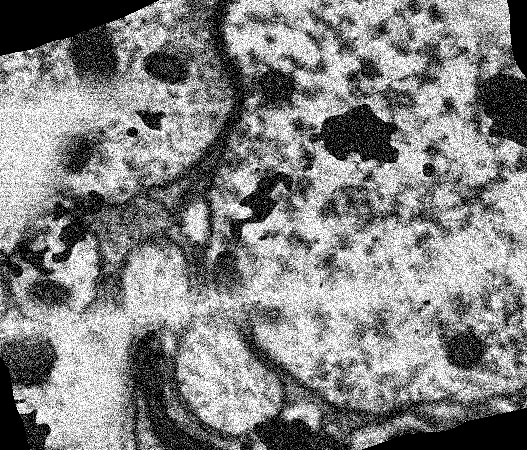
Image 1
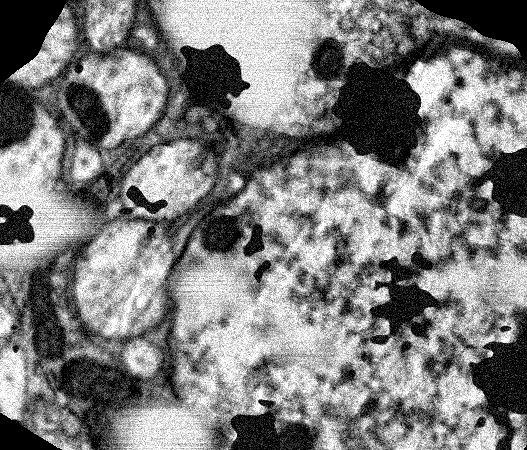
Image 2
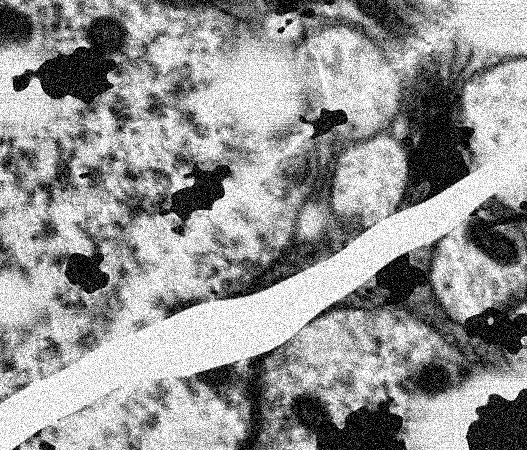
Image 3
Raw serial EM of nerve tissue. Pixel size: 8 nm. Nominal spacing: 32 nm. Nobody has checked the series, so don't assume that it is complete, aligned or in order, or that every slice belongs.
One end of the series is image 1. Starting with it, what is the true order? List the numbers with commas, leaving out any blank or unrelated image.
1, 3, 2

